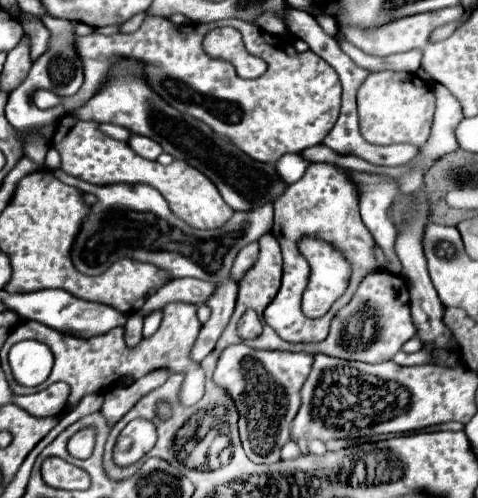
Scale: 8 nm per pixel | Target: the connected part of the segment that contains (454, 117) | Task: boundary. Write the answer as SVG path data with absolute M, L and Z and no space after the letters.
M436 84L432 86L436 94L436 114L434 114L434 124L432 124L432 134L420 150L426 154L426 164L430 166L434 160L440 158L440 154L448 154L458 148L456 138L454 138L454 126L462 120L462 110L458 100L442 86Z

